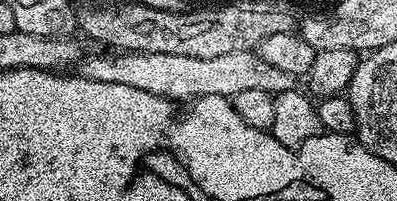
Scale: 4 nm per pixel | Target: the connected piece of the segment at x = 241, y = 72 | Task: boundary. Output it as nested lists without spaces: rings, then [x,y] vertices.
[[[254,50],[228,52],[224,56],[172,56],[171,54],[135,54],[133,52],[104,52],[91,58],[83,57],[80,62],[81,77],[104,80],[112,84],[132,84],[132,88],[144,88],[156,96],[189,100],[204,96],[224,96],[233,99],[236,92],[259,90],[275,95],[295,89],[295,75],[283,72],[268,64]]]

